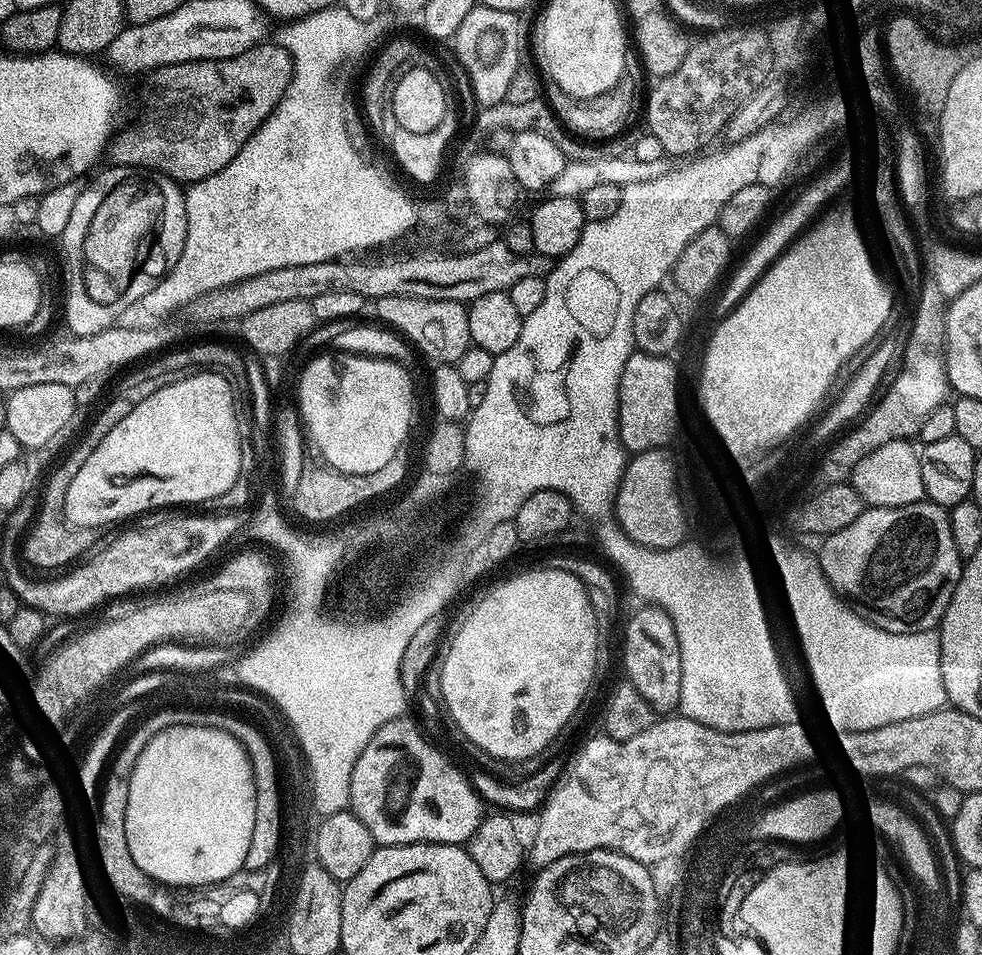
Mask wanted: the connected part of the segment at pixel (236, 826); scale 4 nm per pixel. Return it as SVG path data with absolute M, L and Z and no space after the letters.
M177 724L172 732L165 731L155 736L149 744L149 749L142 755L141 768L134 774L132 792L124 810L125 840L134 858L145 874L158 884L171 886L173 889L202 888L205 885L218 885L229 881L235 872L241 871L246 862L246 852L253 833L255 812L255 786L252 777L251 763L243 746L232 744L231 734L220 736L220 732L204 732L204 728L180 728Z

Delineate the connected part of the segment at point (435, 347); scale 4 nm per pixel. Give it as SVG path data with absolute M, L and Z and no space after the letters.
M397 296L374 301L376 316L381 325L399 333L418 353L421 352L433 365L455 365L470 347L468 309L458 302L441 300L403 300Z

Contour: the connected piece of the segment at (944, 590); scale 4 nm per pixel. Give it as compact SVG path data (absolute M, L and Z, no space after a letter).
M927 498L910 506L865 507L863 514L854 518L850 526L842 526L842 530L823 537L821 544L824 545L818 551L820 569L837 593L845 597L853 596L857 605L865 604L869 613L876 612L874 622L879 628L891 632L931 632L946 614L960 576L964 573L960 551L954 544L954 530L950 530L948 513L949 509Z

